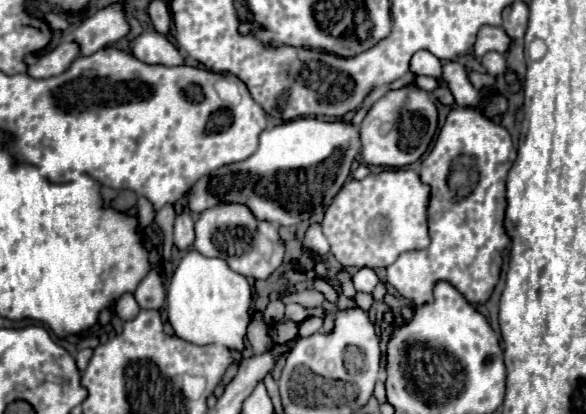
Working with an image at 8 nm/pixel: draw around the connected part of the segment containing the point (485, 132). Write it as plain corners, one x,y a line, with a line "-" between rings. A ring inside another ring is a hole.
452,108
450,114
446,116
446,122
436,138
434,148
422,162
420,178
424,184
430,186
430,204
428,204
428,232
430,232
430,246
424,250
416,252
404,252
398,256
394,264
388,266
388,284
396,288
398,294
404,298
410,298
414,304
422,304
430,300
432,294
432,284
438,280
448,280
454,284
468,302
480,304
486,302
500,278
500,268
502,268
502,256
496,256
498,250
506,250
512,240
504,228
504,216
506,216
506,176
508,170
512,168
516,160
516,148
512,144
510,132
502,126
486,118
480,110
476,108
-
458,154
472,154
478,160
478,170
480,170
480,182
478,188
464,200
454,200
454,194
446,186
446,176
450,162

